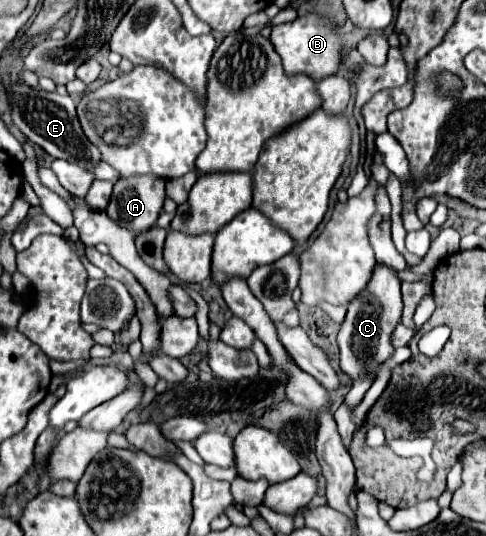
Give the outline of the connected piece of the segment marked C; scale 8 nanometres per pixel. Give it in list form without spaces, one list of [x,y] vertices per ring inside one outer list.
[[[376,265],[374,279],[370,279],[370,287],[350,303],[346,319],[338,333],[338,347],[340,347],[340,367],[350,377],[358,375],[372,375],[376,377],[376,365],[390,359],[394,347],[390,345],[390,335],[394,327],[400,323],[402,315],[402,295],[400,295],[400,281],[396,271],[384,265]]]

